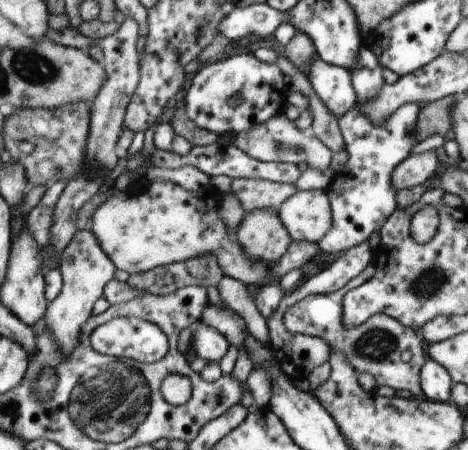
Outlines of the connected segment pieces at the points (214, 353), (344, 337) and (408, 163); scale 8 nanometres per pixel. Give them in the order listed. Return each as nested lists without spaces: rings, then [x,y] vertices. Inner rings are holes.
[[[198,321],[192,331],[190,342],[195,350],[195,357],[203,360],[219,360],[227,350],[227,339],[213,327],[205,326]]]
[[[370,262],[361,272],[348,282],[346,288],[325,295],[311,295],[301,298],[283,313],[283,327],[291,334],[300,333],[320,338],[327,342],[331,352],[343,352],[354,370],[367,372],[375,378],[376,386],[389,386],[393,390],[407,390],[413,398],[425,398],[420,387],[420,369],[424,366],[423,340],[417,338],[413,329],[406,327],[398,319],[385,314],[373,314],[365,322],[353,328],[343,326],[343,298],[349,288],[357,288],[367,282],[376,272]],[[403,352],[411,352],[407,362],[401,360]]]
[[[434,150],[410,154],[401,164],[391,172],[391,186],[395,191],[413,188],[421,185],[437,166],[437,157]]]

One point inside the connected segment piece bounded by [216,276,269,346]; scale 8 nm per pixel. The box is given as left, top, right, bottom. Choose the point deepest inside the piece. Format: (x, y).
(233, 294)

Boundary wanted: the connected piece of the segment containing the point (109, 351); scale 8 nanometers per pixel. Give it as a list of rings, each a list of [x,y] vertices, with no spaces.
[[[112,318],[93,329],[91,345],[94,351],[113,358],[131,359],[135,362],[149,364],[157,362],[167,349],[165,334],[149,321],[138,318]]]

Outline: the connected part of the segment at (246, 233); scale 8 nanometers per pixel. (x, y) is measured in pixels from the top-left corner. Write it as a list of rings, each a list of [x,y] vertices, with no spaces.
[[[271,208],[245,213],[234,236],[249,255],[261,258],[261,262],[279,260],[293,241],[280,216]]]

